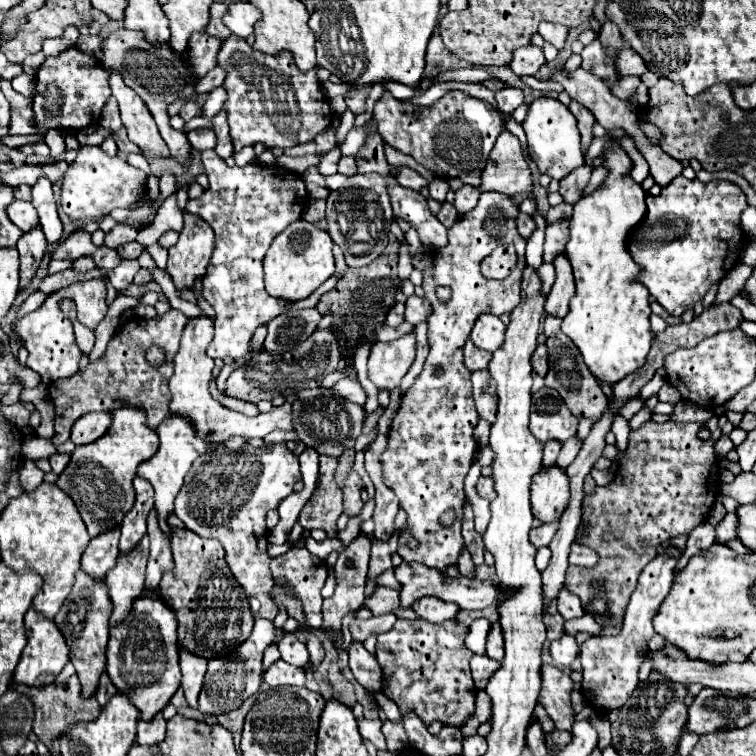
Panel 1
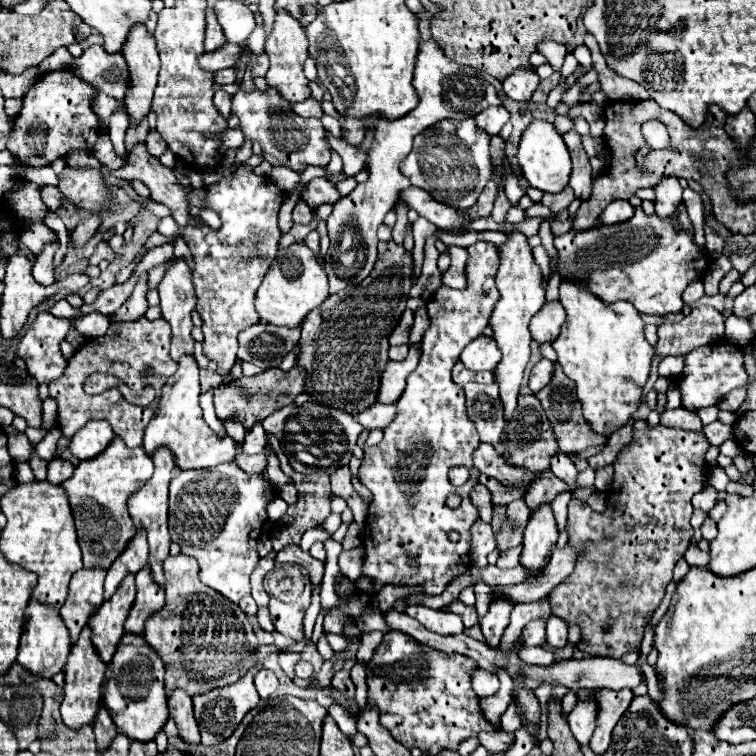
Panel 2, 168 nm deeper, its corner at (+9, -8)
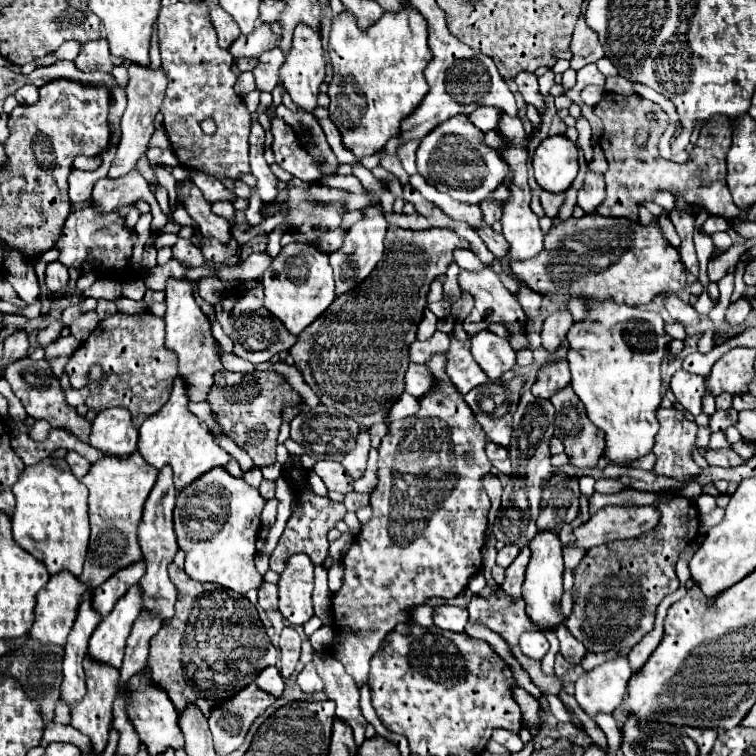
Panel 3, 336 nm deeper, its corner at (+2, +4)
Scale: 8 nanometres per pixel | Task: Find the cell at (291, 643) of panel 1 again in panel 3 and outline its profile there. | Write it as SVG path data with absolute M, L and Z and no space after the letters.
M317 650L313 654L313 664L317 668L317 674L325 682L323 690L327 698L337 704L337 716L347 726L351 726L355 734L355 742L357 746L361 746L365 742L367 720L363 718L361 708L359 708L359 690L357 690L359 686L355 684L353 676L345 672L343 664L323 650Z

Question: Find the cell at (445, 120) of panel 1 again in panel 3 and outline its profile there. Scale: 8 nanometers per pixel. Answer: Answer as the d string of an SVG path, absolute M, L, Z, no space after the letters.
M457 114L433 128L421 140L417 148L417 170L439 192L449 194L459 202L479 204L503 182L509 172L509 166L497 150L485 144L485 132L481 132L469 120L469 116Z

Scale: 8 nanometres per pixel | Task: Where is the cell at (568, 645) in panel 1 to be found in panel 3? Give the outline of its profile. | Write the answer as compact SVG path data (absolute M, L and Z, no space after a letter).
M525 632L519 640L519 646L523 654L527 654L533 660L541 660L549 652L549 642L543 632Z

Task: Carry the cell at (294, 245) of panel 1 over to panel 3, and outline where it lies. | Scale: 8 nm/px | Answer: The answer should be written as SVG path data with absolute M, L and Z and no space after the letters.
M293 242L283 246L261 280L265 286L265 308L277 316L295 336L317 316L321 316L335 298L335 282L329 258L311 244Z

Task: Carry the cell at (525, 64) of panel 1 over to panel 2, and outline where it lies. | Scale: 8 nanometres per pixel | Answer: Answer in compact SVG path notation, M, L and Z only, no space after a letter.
M520 68L510 78L506 78L502 84L504 84L506 96L510 96L512 100L516 100L516 102L530 102L534 90L540 84L540 78L538 78L536 72Z

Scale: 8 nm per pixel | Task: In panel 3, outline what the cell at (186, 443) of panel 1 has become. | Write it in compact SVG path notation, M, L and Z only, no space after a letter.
M163 466L163 470L157 476L157 482L145 502L143 518L139 524L139 544L143 558L147 562L147 572L141 578L143 588L143 608L151 610L153 614L159 614L163 620L169 620L173 616L173 606L177 600L177 588L169 578L167 566L173 562L175 552L179 550L175 530L173 530L173 506L175 506L175 484L173 484L173 470L169 466Z

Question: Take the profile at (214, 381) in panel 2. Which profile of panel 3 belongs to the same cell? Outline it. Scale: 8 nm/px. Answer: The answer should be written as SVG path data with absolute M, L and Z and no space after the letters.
M169 278L167 280L167 312L165 312L165 344L167 348L173 348L179 356L179 374L189 380L189 396L195 402L207 400L207 394L213 386L213 376L223 368L221 362L221 350L219 342L211 334L211 324L209 318L203 314L199 304L195 302L193 296L193 282L187 278Z

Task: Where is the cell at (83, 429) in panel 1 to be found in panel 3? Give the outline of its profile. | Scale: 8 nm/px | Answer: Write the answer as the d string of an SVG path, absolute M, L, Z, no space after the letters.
M107 408L97 412L91 422L89 444L105 454L125 456L137 450L137 430L131 424L129 410Z

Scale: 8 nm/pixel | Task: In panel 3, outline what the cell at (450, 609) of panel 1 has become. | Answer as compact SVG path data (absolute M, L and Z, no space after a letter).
M435 606L433 608L433 622L437 628L463 632L467 620L469 620L467 608L459 608L459 606Z

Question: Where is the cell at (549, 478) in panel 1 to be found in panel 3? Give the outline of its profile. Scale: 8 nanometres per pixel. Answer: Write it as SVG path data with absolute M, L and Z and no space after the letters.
M541 530L529 542L529 548L531 548L531 560L529 560L527 574L525 574L523 600L527 602L529 618L539 628L545 630L545 628L553 628L565 620L565 616L559 610L559 600L563 594L563 580L561 580L561 576L563 576L563 544L561 544L557 532Z

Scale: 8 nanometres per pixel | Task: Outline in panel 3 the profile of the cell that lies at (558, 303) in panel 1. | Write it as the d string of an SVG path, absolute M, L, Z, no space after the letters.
M557 310L551 316L547 316L543 322L543 328L541 328L543 348L547 348L547 350L559 348L567 330L571 328L571 324L573 324L573 316L569 310Z

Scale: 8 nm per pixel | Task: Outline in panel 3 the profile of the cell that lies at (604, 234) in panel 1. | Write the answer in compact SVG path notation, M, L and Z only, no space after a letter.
M583 300L583 304L587 318L575 322L567 332L571 384L585 404L589 420L605 432L607 458L613 464L625 464L653 448L659 430L655 410L663 398L659 366L671 338L657 312L617 304L615 300Z

